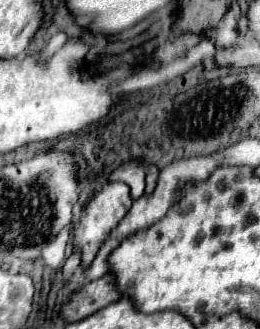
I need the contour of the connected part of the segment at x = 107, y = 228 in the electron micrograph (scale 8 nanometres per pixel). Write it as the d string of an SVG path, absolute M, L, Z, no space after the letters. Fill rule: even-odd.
M108 183L86 209L82 209L74 225L74 249L82 251L82 267L94 259L100 243L120 223L132 205L130 187L126 183Z

